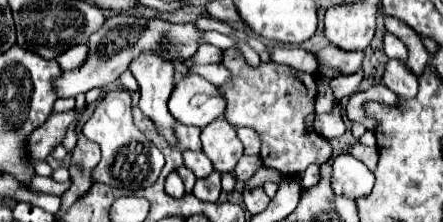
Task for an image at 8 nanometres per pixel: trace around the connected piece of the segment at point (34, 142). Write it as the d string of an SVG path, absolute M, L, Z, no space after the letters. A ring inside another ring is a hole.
M67 111L49 117L45 125L27 137L27 155L31 155L31 161L43 161L53 151L53 147L63 141L67 125L73 121L73 113L75 111Z

